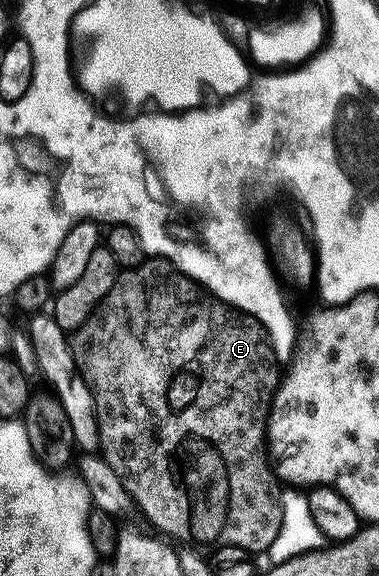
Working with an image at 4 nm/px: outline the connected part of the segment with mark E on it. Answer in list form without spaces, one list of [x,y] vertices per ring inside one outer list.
[[[146,258],[137,268],[121,271],[114,286],[110,286],[110,294],[106,294],[106,298],[102,298],[90,318],[86,318],[86,322],[82,322],[82,326],[71,333],[70,347],[75,371],[83,376],[96,398],[96,419],[100,421],[100,444],[106,452],[105,459],[114,474],[118,474],[122,486],[128,488],[133,503],[148,515],[150,523],[161,528],[165,537],[177,536],[178,539],[184,540],[180,542],[191,542],[196,546],[234,546],[249,554],[255,554],[264,552],[267,548],[269,551],[275,545],[278,530],[282,526],[284,501],[282,491],[280,492],[281,485],[270,463],[266,437],[272,397],[276,395],[282,379],[282,364],[280,368],[279,362],[276,361],[278,352],[276,348],[272,349],[274,344],[267,328],[263,328],[253,316],[244,320],[244,316],[228,312],[228,304],[216,304],[216,300],[208,300],[208,296],[200,292],[196,281],[184,272],[179,272],[170,261]]]

